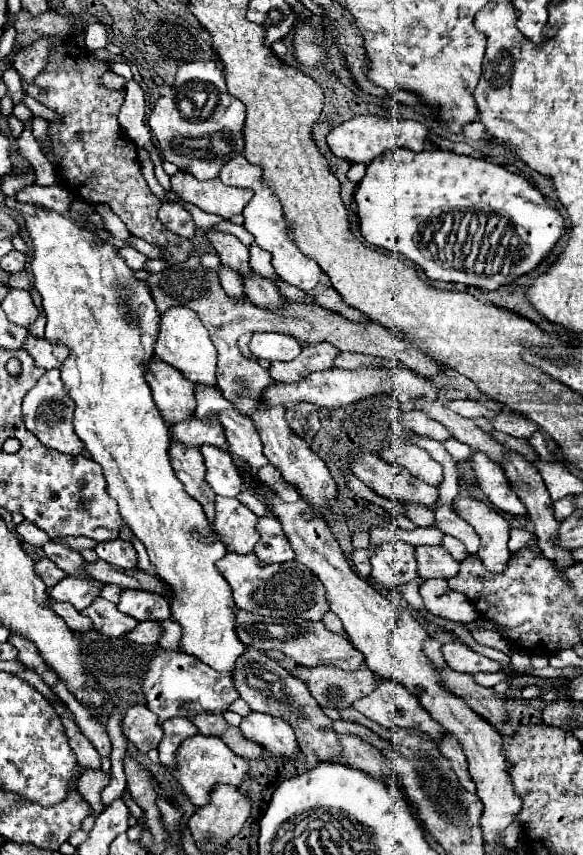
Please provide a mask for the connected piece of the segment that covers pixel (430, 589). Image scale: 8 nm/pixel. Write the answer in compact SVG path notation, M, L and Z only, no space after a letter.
M427 579L421 583L419 593L427 605L427 609L443 619L457 623L471 623L479 617L475 605L463 595L453 591L445 579Z

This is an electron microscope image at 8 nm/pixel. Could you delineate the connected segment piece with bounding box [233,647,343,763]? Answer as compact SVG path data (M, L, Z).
M247 649L243 657L235 663L235 689L239 697L253 709L261 713L269 713L273 717L279 717L287 721L299 741L301 753L309 755L315 753L317 761L333 761L333 763L343 763L339 757L339 739L337 733L333 731L333 721L323 713L323 709L317 705L317 701L309 695L307 687L303 681L295 679L285 671L277 661L265 657L263 651L257 649Z

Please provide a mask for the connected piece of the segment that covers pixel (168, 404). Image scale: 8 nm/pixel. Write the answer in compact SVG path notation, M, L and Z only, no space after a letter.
M151 357L151 361L147 363L145 377L165 423L179 423L193 415L193 383L185 379L175 367Z

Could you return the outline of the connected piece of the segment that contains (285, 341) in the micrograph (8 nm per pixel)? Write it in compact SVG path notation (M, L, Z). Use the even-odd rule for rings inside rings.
M255 333L249 347L257 359L267 361L291 361L301 353L299 341L283 333Z

